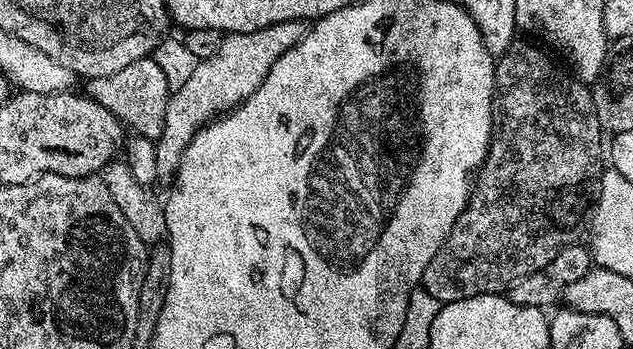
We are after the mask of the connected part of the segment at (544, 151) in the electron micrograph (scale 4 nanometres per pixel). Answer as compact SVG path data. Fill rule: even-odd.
M522 41L512 43L508 51L498 56L495 64L495 81L497 98L491 128L491 148L487 151L487 160L483 162L483 166L477 172L473 190L467 200L467 207L461 213L461 217L457 217L453 229L445 237L441 249L437 249L433 261L429 261L429 265L425 265L422 290L429 292L440 305L478 295L498 295L506 292L513 281L517 281L529 273L537 273L537 269L545 269L545 265L549 265L549 261L553 261L553 257L557 257L557 253L561 253L561 249L580 242L584 238L582 235L588 234L593 223L595 205L598 203L601 193L601 181L605 170L605 139L603 143L605 132L603 126L599 124L592 88L572 74L570 70L562 71L541 48L534 47L531 43L522 43Z

